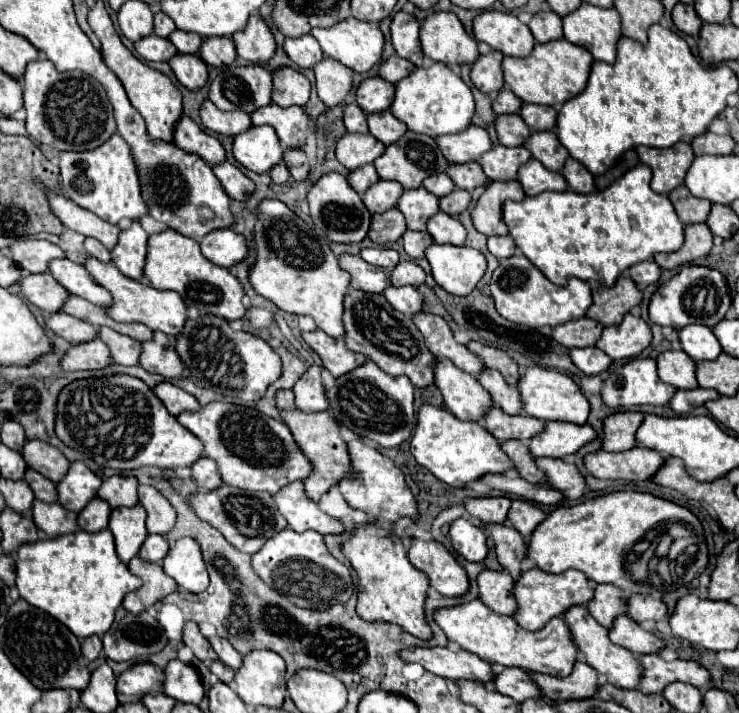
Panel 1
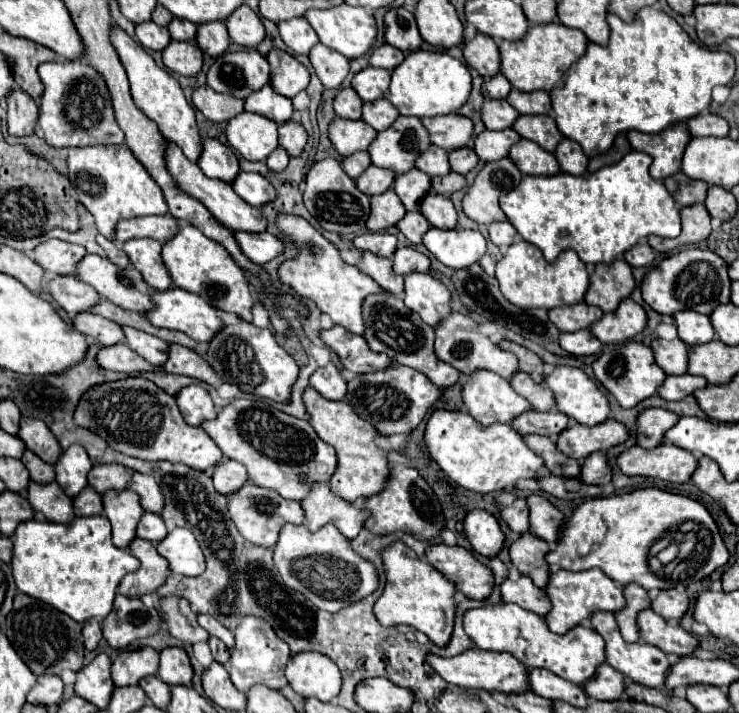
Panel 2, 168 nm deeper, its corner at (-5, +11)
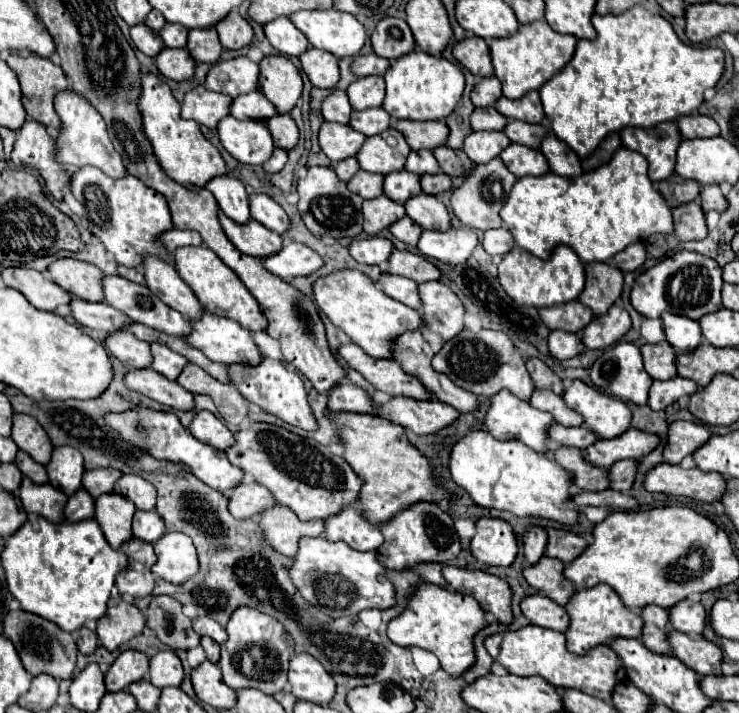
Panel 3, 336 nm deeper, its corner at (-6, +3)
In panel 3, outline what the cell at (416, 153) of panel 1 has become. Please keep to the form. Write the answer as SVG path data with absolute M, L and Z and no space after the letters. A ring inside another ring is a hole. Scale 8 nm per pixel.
M386 129L378 135L366 137L360 151L356 153L356 159L360 163L360 169L388 175L392 171L404 169L408 153L410 147L404 141L404 135L396 129Z

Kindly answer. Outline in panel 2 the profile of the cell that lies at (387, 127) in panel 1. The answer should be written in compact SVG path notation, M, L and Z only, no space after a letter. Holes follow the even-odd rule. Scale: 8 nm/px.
M377 99L363 105L363 121L377 131L389 129L397 117L399 117L399 111L387 99Z

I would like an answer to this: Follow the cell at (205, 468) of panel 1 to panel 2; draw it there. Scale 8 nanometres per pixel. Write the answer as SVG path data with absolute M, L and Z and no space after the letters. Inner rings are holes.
M223 459L213 469L213 485L223 495L235 493L245 481L247 481L245 467L233 459Z

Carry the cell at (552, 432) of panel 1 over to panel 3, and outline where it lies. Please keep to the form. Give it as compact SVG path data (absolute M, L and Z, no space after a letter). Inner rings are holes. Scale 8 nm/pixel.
M628 429L622 437L614 439L598 439L594 445L582 451L586 461L598 467L610 469L616 461L622 459L642 459L660 443L658 435L644 433L638 429Z

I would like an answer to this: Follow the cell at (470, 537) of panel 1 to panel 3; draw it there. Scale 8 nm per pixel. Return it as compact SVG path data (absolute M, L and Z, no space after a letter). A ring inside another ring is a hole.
M482 517L476 521L476 535L470 549L472 555L486 565L510 567L518 555L518 539L504 519Z

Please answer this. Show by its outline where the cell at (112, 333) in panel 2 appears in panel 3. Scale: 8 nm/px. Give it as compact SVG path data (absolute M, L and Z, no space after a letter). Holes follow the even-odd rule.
M116 331L106 339L108 351L128 365L128 369L148 369L152 363L150 345L128 331Z

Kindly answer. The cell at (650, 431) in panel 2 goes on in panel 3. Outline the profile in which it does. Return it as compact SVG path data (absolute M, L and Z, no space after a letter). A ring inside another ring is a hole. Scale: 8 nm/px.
M676 421L670 425L668 433L668 445L664 449L664 459L666 463L678 465L686 455L692 455L704 441L712 437L710 429L700 423L690 423L690 421Z

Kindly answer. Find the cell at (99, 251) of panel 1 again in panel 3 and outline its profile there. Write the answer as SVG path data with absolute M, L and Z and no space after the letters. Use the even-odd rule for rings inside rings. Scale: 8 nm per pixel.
M118 267L118 275L122 275L124 279L128 281L134 281L134 283L140 283L144 285L144 273L142 271L136 271L136 269L128 269L128 267Z

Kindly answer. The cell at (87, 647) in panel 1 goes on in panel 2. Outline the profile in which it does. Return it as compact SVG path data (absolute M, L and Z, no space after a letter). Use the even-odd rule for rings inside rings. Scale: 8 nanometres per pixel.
M91 619L91 621L85 621L83 623L83 639L85 639L85 647L89 651L93 651L99 641L101 641L101 623L97 619Z

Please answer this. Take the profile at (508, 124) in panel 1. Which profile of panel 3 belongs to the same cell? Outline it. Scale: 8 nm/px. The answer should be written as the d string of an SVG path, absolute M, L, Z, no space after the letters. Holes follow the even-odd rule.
M476 107L470 115L470 125L474 131L502 131L506 119L494 107Z

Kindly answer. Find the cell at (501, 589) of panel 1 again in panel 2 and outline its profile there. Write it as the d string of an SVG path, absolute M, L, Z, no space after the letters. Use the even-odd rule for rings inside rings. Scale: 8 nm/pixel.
M521 575L517 581L511 581L509 577L499 585L501 599L507 603L517 603L519 607L533 611L537 615L545 615L551 605L543 589L533 585L533 581L525 575Z

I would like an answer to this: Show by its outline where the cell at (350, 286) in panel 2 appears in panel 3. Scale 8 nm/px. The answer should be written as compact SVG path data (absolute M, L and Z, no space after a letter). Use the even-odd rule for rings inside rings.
M354 269L320 277L314 283L314 301L338 329L350 335L356 345L360 345L370 357L376 359L392 359L392 345L396 337L400 337L400 333L416 331L422 327L420 311L388 297L370 277Z

